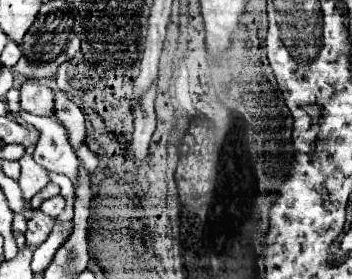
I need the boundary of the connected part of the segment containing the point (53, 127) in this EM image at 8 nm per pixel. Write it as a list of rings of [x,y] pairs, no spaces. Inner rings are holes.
[[[24,111],[22,117],[40,131],[40,139],[36,143],[36,163],[48,165],[48,171],[68,175],[76,181],[78,159],[68,143],[66,129],[56,121],[56,117],[36,117]]]

